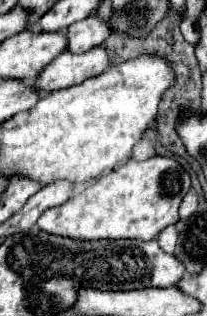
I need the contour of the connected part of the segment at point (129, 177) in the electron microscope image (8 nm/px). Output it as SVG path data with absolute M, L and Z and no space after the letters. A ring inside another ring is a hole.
M151 157L145 161L127 161L109 175L89 185L81 195L59 207L47 209L37 227L51 235L95 241L95 239L157 239L161 229L177 223L179 203L189 191L189 173L169 157Z

